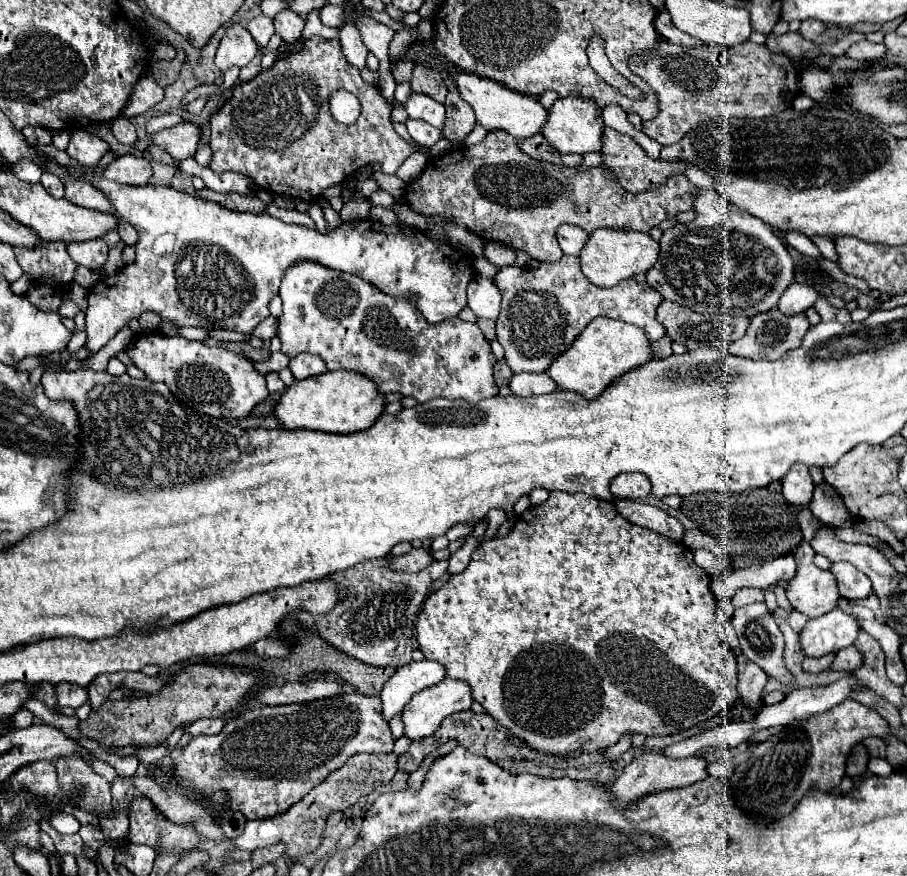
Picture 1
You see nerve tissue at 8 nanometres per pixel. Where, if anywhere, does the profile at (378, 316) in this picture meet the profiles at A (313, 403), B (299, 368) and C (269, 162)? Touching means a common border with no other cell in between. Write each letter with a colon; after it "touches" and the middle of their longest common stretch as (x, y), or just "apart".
A: touches (364, 375)
B: touches (314, 355)
C: apart

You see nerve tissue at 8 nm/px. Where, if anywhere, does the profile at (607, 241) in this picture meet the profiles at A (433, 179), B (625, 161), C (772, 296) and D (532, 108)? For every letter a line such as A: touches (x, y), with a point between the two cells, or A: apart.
A: touches (619, 228)
B: apart
C: touches (656, 260)
D: apart

